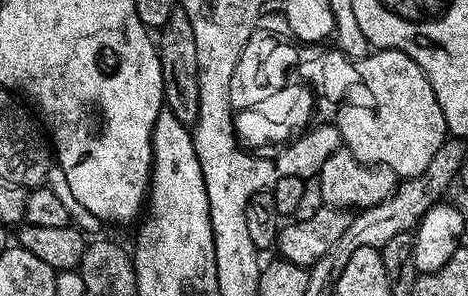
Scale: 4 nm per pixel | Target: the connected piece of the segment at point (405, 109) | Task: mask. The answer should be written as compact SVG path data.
M375 49L373 52L359 57L355 62L358 63L354 66L354 74L348 75L346 82L339 81L336 86L338 94L347 94L346 106L339 108L338 122L336 121L336 130L337 133L342 136L345 149L352 151L352 153L355 154L361 162L366 163L367 166L387 166L388 168L392 168L392 172L397 174L399 179L414 178L420 172L424 172L424 168L428 168L432 156L436 156L436 152L440 152L442 145L448 141L446 125L444 124L444 112L440 108L440 100L436 100L436 92L432 88L428 76L419 68L416 64L416 60L412 60L407 54L399 50Z

